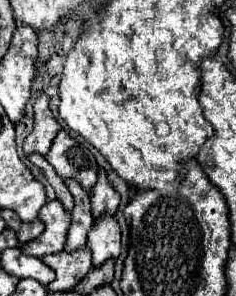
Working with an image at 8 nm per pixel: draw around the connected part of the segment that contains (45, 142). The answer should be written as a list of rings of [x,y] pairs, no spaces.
[[[39,93],[39,97],[33,103],[33,119],[35,119],[33,131],[23,141],[25,155],[33,153],[33,151],[37,151],[41,155],[47,155],[47,151],[51,147],[51,141],[55,139],[61,125],[53,119],[51,109],[49,109],[49,97],[45,93]]]

